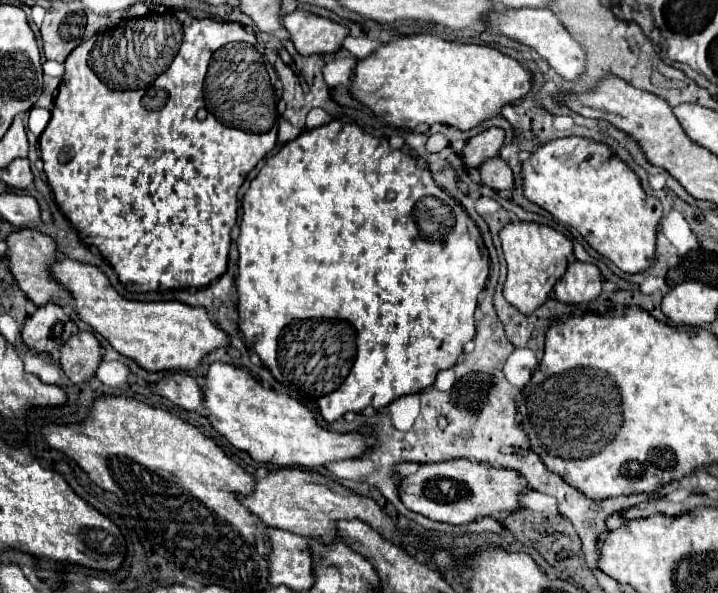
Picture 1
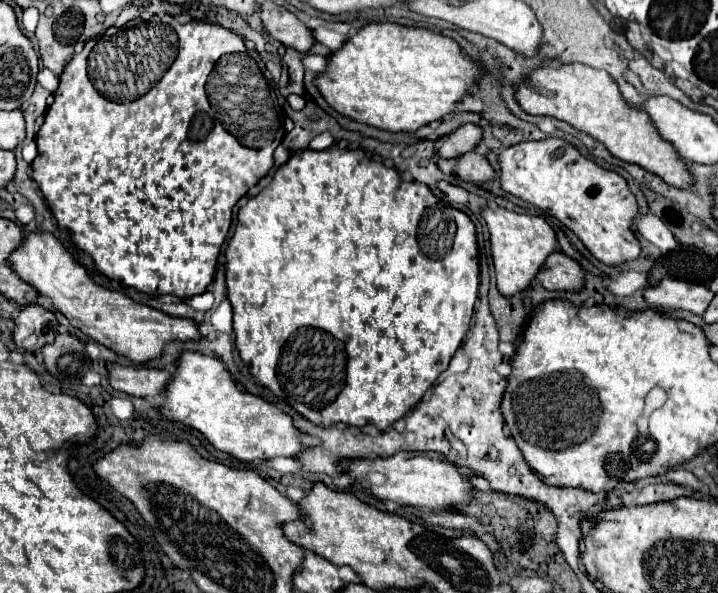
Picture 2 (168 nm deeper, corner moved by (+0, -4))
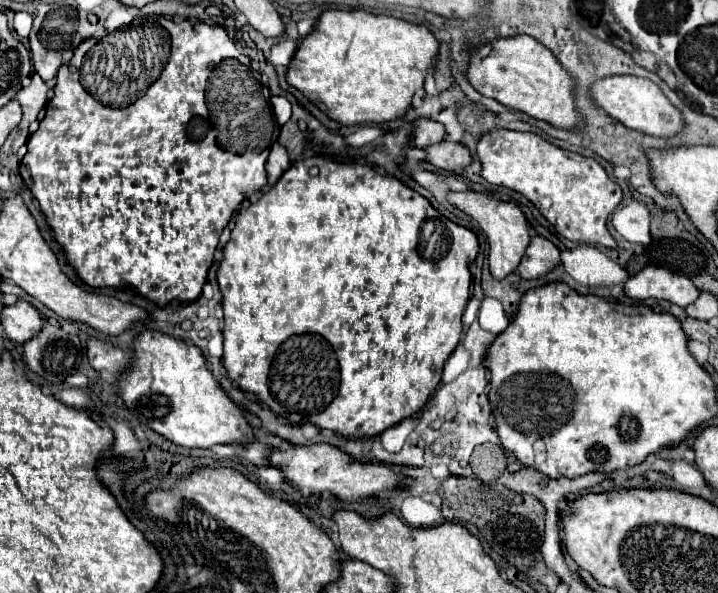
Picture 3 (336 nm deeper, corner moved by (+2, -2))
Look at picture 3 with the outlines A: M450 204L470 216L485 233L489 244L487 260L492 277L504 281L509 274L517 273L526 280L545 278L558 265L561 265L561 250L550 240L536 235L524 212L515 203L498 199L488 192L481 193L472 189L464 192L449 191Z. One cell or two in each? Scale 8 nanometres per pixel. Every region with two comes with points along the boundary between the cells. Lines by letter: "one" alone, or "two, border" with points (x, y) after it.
A: two, border (535, 234), (523, 253), (516, 268), (517, 272)

